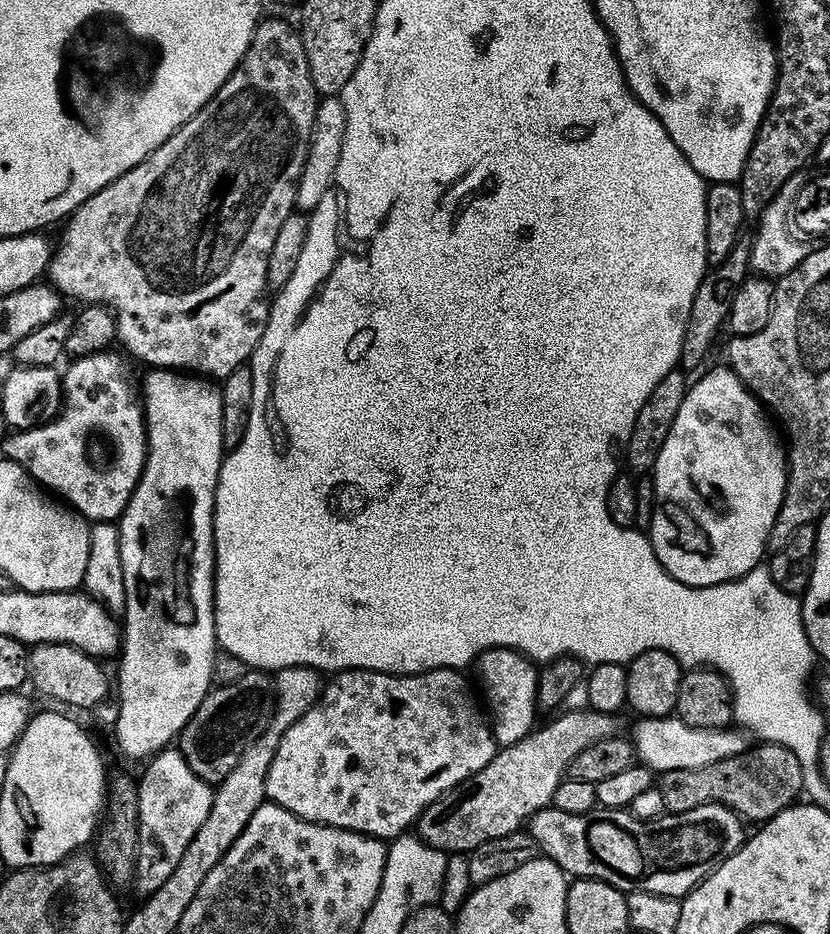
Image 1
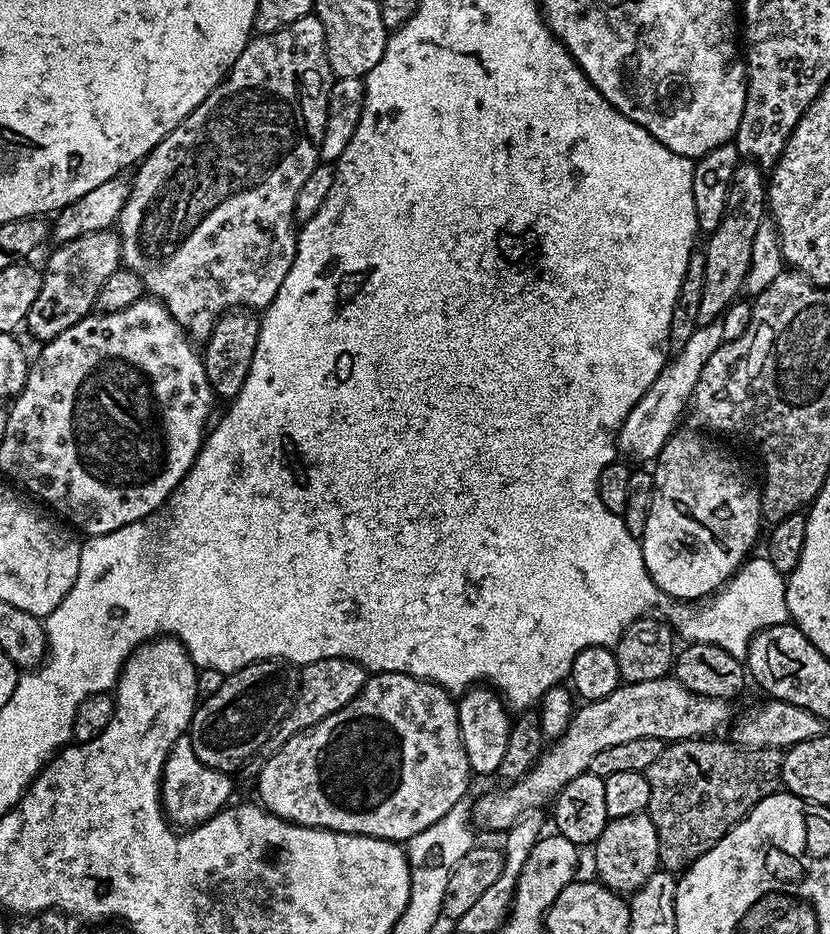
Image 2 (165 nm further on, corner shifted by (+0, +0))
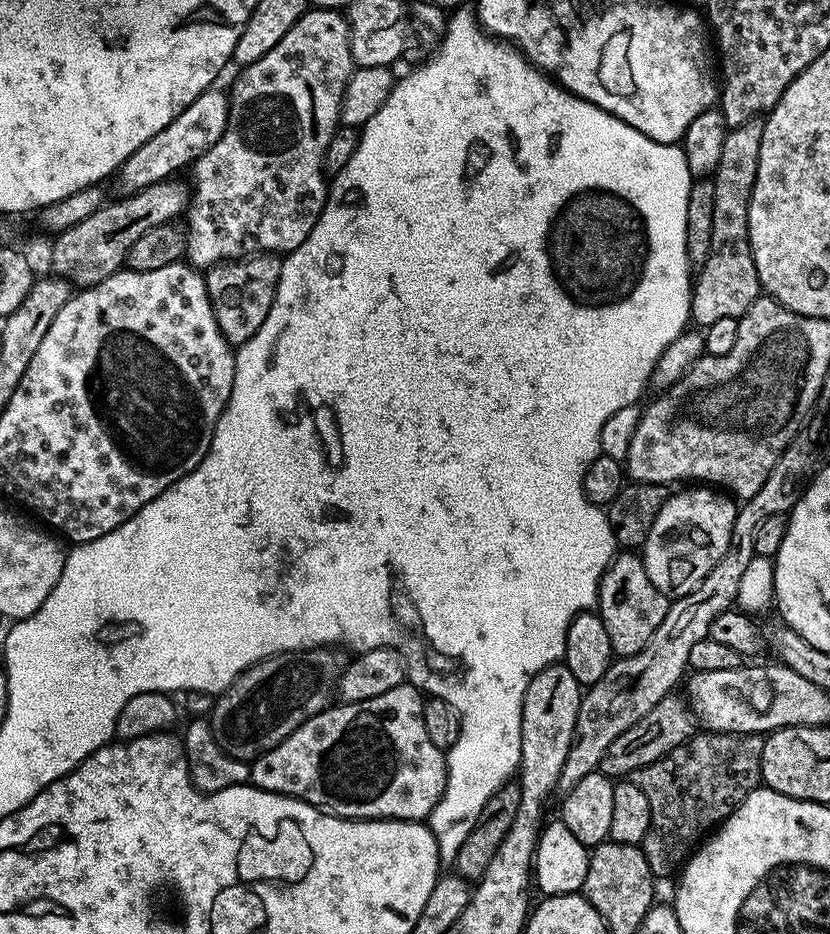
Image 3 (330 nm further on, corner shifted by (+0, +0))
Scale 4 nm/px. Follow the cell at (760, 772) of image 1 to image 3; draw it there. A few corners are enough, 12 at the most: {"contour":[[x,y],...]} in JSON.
{"contour":[[697,731],[632,773],[653,877],[761,787],[764,736]]}

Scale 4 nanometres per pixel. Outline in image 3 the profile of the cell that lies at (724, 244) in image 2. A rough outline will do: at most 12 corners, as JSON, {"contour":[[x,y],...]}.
{"contour":[[764,120],[728,128],[711,177],[710,254],[693,325],[739,320],[762,295],[748,200]]}

